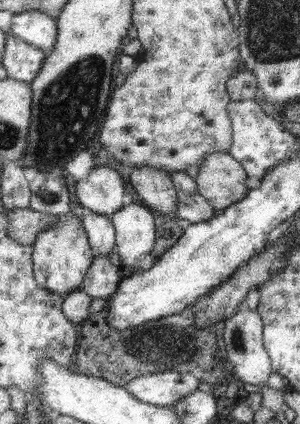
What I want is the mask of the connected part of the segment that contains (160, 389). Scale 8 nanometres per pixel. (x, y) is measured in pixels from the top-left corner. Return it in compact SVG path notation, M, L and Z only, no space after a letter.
M175 370L137 377L124 387L143 403L169 408L189 393L205 388L199 376Z

